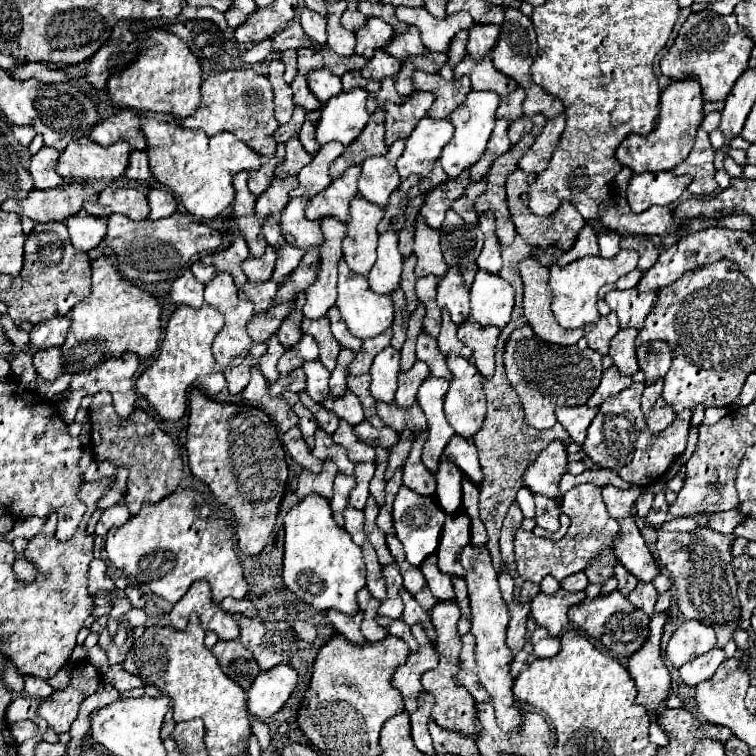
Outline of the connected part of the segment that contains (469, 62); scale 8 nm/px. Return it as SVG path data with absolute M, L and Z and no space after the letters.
M470 54L464 56L454 68L454 76L460 78L464 74L470 76L474 90L492 90L496 94L510 94L518 86L514 80L498 72L488 56L480 60L474 60Z

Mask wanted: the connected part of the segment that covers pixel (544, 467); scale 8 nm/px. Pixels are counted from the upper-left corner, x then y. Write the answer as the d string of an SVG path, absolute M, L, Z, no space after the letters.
M560 440L548 444L526 468L522 480L532 494L554 498L562 474L566 474L566 448Z

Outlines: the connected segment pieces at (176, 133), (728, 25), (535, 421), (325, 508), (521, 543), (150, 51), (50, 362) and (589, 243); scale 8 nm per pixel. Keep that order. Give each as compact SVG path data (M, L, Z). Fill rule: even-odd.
M142 116L142 132L148 144L146 152L152 176L162 188L180 198L182 206L200 220L210 220L232 204L234 174L242 170L258 170L260 166L260 156L246 144L240 144L232 132L206 136L204 132L184 130L180 126L158 122L150 116Z
M706 8L686 18L674 46L660 60L660 70L670 80L698 80L706 102L722 102L730 94L740 74L748 68L752 46L754 42L742 34L734 14L720 16Z
M528 324L516 328L510 334L506 348L504 348L504 368L506 368L506 378L510 380L512 388L516 390L516 394L522 402L526 422L530 426L534 426L536 430L546 430L546 428L552 428L556 424L556 414L554 414L556 408L586 404L586 400L592 396L592 392L600 384L600 376L604 370L602 368L602 354L598 354L590 348L580 350L578 346L558 346L558 344L544 342L536 334L532 334Z
M310 494L294 504L284 516L284 532L284 584L302 602L318 610L336 608L344 614L356 614L356 592L366 584L364 560L360 548L350 540L350 534L334 522L328 500Z
M578 484L568 490L562 498L562 512L570 518L570 528L564 538L548 540L538 538L532 532L516 530L514 532L514 556L516 556L516 572L522 580L540 582L546 574L562 580L574 572L580 572L590 558L594 558L602 548L612 546L612 538L618 532L618 524L606 512L606 504L600 496L600 488L594 484Z
M150 30L138 34L138 56L122 72L110 76L108 92L118 108L132 110L152 110L174 114L176 118L186 118L198 110L202 102L202 68L198 56L190 46L166 30Z
M48 348L44 352L34 352L32 362L36 372L44 380L54 380L58 374L62 374L62 364L60 364L60 348Z
M586 224L582 228L582 232L578 232L578 240L574 242L574 248L564 252L558 258L558 264L564 266L564 264L570 264L570 262L574 262L578 258L596 256L596 254L598 254L598 234L596 234L596 230L590 224Z

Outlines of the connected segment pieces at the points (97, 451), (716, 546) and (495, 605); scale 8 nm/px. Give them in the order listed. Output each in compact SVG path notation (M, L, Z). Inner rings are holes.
M102 390L92 396L92 404L88 412L90 412L90 422L92 422L94 460L126 466L130 472L126 494L124 494L124 504L128 506L132 516L138 514L142 500L154 504L176 490L182 478L182 458L178 456L178 446L158 426L156 418L148 410L134 410L128 418L120 418L114 412L112 396L106 390Z
M656 528L656 550L660 564L672 574L676 602L684 618L706 622L716 632L716 646L722 648L738 628L740 604L736 596L736 578L730 564L730 546L734 534L718 534L712 528L696 528L692 532L670 532Z
M468 544L462 554L460 554L460 564L466 570L466 586L468 586L468 598L470 598L470 610L472 610L472 618L470 618L470 632L476 638L476 648L474 648L474 662L476 662L476 672L480 678L482 688L490 694L490 702L496 708L496 718L498 724L506 730L506 732L514 732L520 726L520 708L514 702L512 696L512 676L508 674L510 670L510 650L504 642L506 638L506 626L508 626L508 606L498 590L498 582L496 582L496 570L492 566L490 554L486 552L486 546L472 546Z

